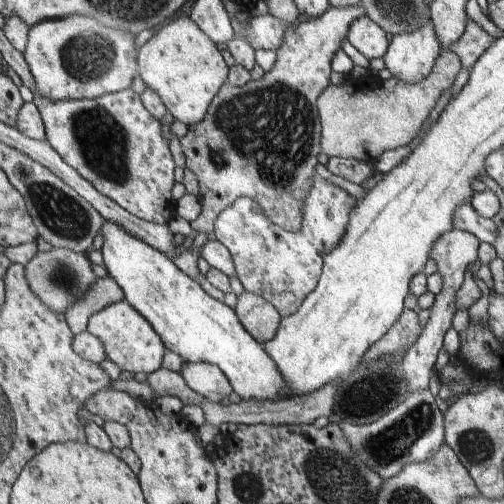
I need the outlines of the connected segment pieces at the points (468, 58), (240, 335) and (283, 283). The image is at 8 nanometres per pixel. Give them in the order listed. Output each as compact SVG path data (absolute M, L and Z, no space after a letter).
M467 19L465 20L463 34L458 40L449 44L448 51L452 51L460 60L460 68L471 72L473 64L494 41L475 22Z
M105 220L101 234L103 234L104 240L103 264L106 266L109 276L119 282L126 300L131 302L157 330L157 334L164 340L168 351L179 354L187 363L212 363L219 366L228 376L234 392L241 396L241 399L281 400L281 398L292 396L287 394L287 380L283 378L281 370L277 368L277 362L269 356L264 346L245 329L235 309L233 310L227 304L209 296L201 288L201 284L179 269L173 259L168 258L167 255L156 250L144 240L140 240L137 236L129 234L129 230L118 226L117 222Z
M316 173L313 189L305 198L300 231L277 226L263 214L256 199L245 196L217 218L214 226L216 240L230 250L243 288L269 300L279 315L286 318L296 314L305 298L317 289L324 270L324 258L344 241L353 210L360 203L352 197L355 198Z

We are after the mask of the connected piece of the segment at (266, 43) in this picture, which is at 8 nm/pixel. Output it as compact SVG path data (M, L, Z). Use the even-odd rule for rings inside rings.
M263 14L249 22L249 26L243 26L243 22L232 20L237 35L244 37L255 51L273 50L278 52L285 42L287 28L292 24L269 14Z

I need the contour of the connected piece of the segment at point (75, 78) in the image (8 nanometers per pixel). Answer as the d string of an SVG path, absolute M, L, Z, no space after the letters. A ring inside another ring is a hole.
M69 16L59 20L45 20L33 26L24 56L35 78L34 94L61 102L93 99L128 90L133 86L133 78L140 76L138 53L135 35L131 32L109 28L95 18Z

